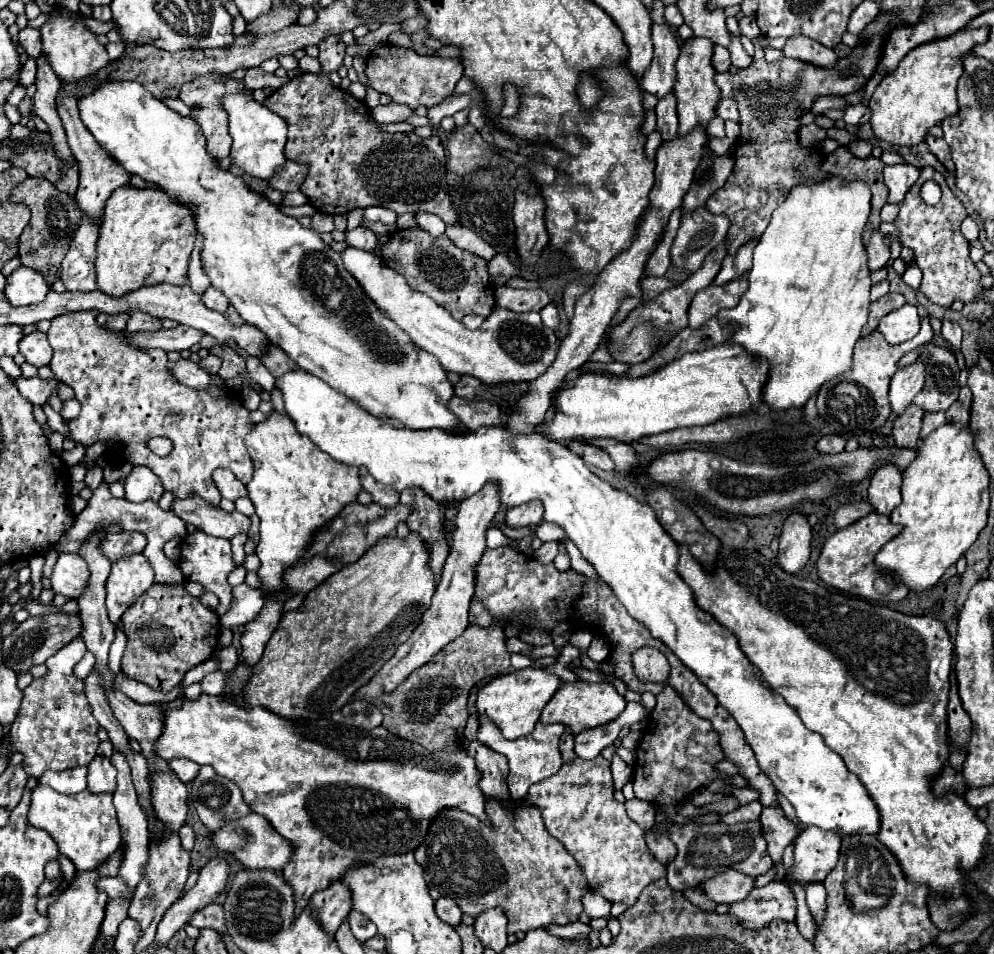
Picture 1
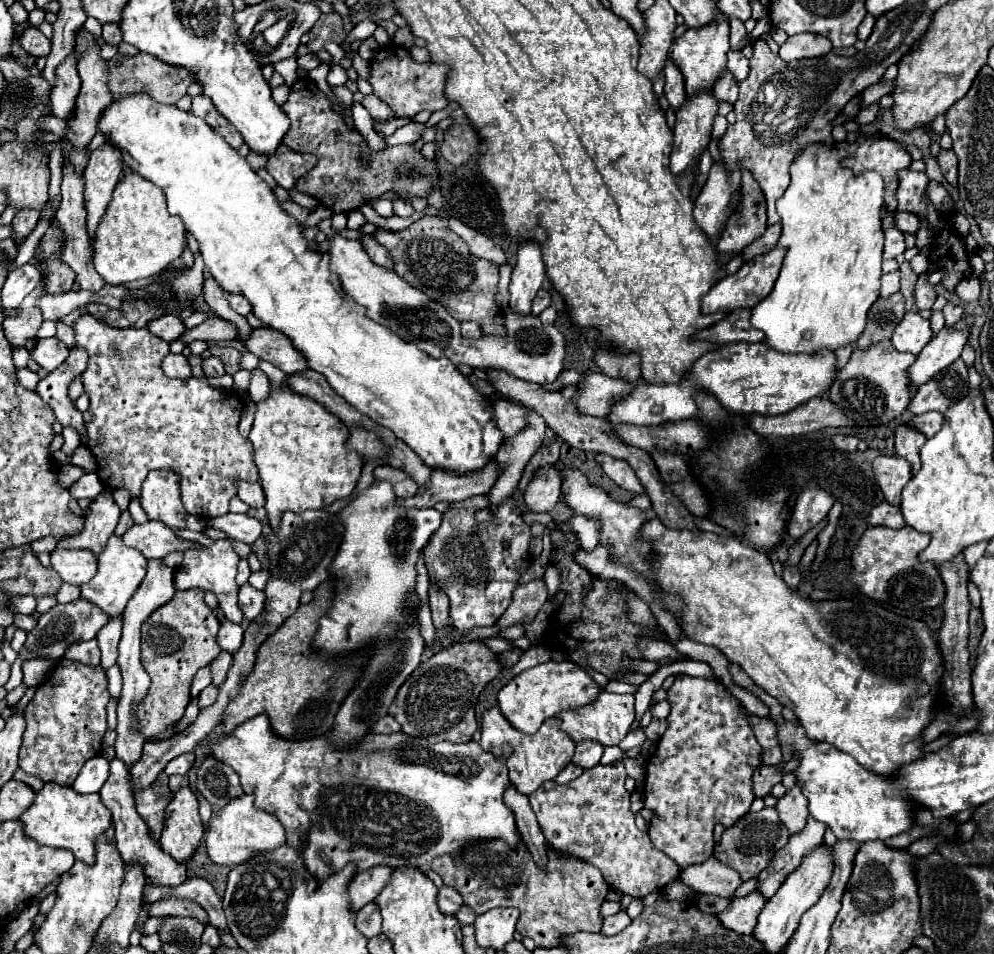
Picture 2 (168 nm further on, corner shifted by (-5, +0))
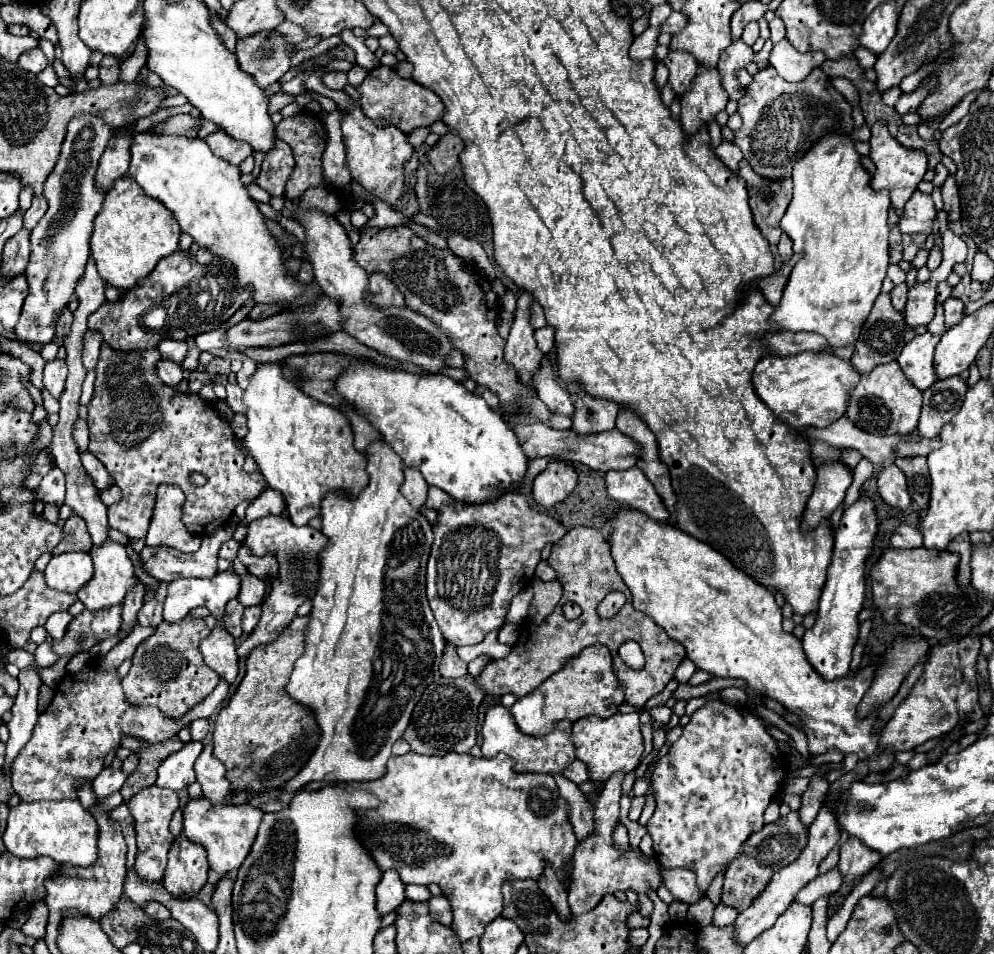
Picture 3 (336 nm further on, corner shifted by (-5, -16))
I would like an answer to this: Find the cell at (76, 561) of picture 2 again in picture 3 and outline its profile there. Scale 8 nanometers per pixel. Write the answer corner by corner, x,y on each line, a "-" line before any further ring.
65,552
53,556
45,568
47,586
59,592
77,592
93,576
93,562
87,552

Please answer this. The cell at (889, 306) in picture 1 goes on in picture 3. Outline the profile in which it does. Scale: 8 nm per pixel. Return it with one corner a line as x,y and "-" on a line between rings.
881,292
875,300
875,306
873,306
873,312
869,314
869,318
865,320
865,326
861,330
861,336
857,340
857,346
855,346
855,352
853,352
853,358
851,358
851,364
861,372
871,372
875,366
879,364
887,364
891,360
895,360
899,354
901,354
901,348
905,346
905,322
901,318
901,314
893,308
891,304
891,294
889,292

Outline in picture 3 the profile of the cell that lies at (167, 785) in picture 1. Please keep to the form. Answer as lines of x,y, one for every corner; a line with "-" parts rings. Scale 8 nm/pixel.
183,834
173,842
169,850
169,862
165,870
165,890
177,898
195,896
207,882
207,852
201,844
189,842

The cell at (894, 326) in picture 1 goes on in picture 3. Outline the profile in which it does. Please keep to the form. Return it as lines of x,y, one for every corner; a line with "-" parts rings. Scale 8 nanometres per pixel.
925,332
915,336
909,344
905,344
901,356
897,358
903,374
919,388
925,390
933,386
939,378
933,368
933,352
939,344
939,336

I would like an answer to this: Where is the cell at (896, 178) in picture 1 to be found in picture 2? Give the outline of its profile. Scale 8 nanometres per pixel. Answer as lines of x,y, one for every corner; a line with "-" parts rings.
901,170
899,172
899,188
897,188
897,210
925,214
929,216
931,224
939,224
939,212
925,200
925,186
929,178
925,172

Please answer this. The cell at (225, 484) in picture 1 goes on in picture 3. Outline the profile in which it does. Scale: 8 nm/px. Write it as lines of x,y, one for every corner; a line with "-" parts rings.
267,488
261,496
257,496
257,500
251,502
251,506
247,508
245,514
245,522
253,522
257,518
263,516
271,516
271,514
283,514
285,512
285,498
281,498
281,492

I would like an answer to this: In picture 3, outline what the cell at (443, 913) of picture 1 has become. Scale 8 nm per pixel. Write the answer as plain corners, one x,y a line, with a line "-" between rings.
433,896
429,900
429,912
433,920
437,920
443,926
451,926
451,906
445,896

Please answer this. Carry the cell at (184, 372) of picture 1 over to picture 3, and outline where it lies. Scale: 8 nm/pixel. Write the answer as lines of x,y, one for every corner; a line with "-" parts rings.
159,360
157,362
157,374
167,386
177,386
183,378
183,368
179,364
173,364
169,360

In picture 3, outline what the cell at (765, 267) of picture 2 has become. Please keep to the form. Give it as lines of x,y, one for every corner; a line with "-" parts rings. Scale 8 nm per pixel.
795,254
795,256
793,256
789,262
785,262
785,264
775,272
775,274
771,274
771,276
759,280
757,286
761,288
761,292
765,294
765,298
769,300
769,304
777,306
777,304
781,302
783,288
785,288
787,280
789,280
789,274
791,274
793,266
795,266
799,260
801,260
801,254

